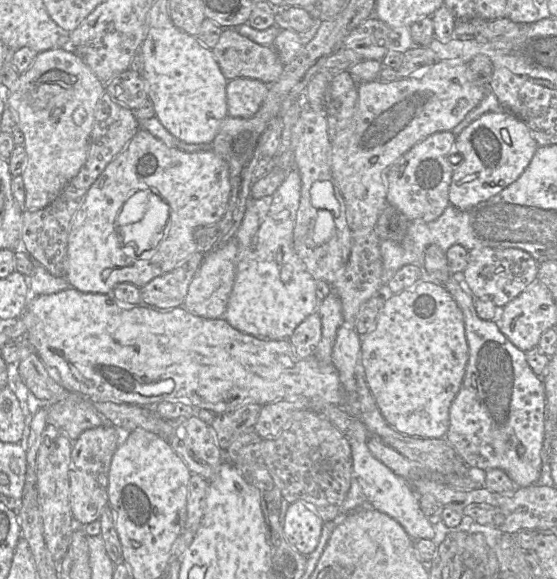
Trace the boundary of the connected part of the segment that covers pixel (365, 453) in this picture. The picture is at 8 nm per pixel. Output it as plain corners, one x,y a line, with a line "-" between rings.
348,439
352,450
353,475
357,478
363,494
365,504
395,519
412,539
430,539
435,536
434,529
419,505
419,498
409,483
395,474
391,469
375,458
367,446
367,440

